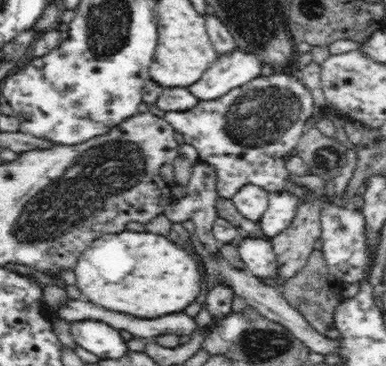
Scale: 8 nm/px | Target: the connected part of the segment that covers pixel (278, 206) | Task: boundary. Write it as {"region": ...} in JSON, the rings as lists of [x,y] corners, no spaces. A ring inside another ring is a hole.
{"region":[[[292,191],[270,192],[266,212],[258,221],[264,235],[271,239],[284,232],[294,220],[301,202]]]}

